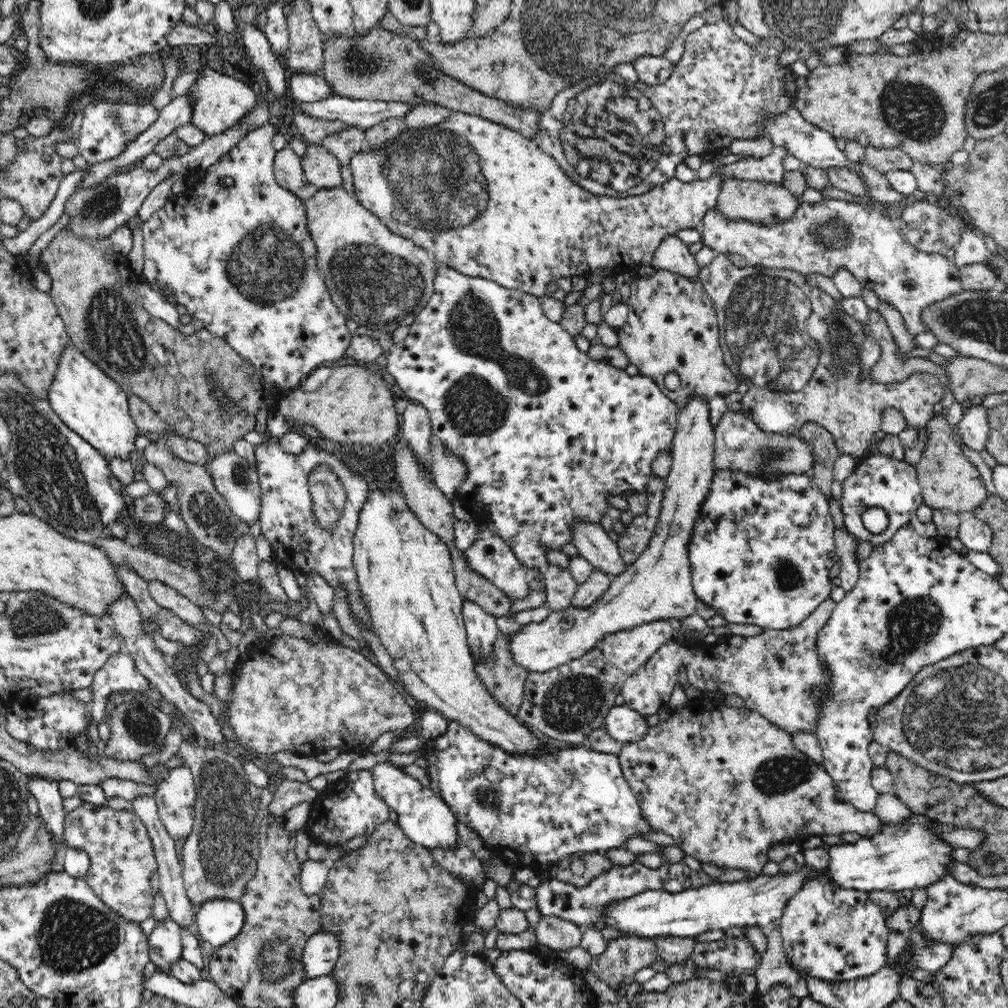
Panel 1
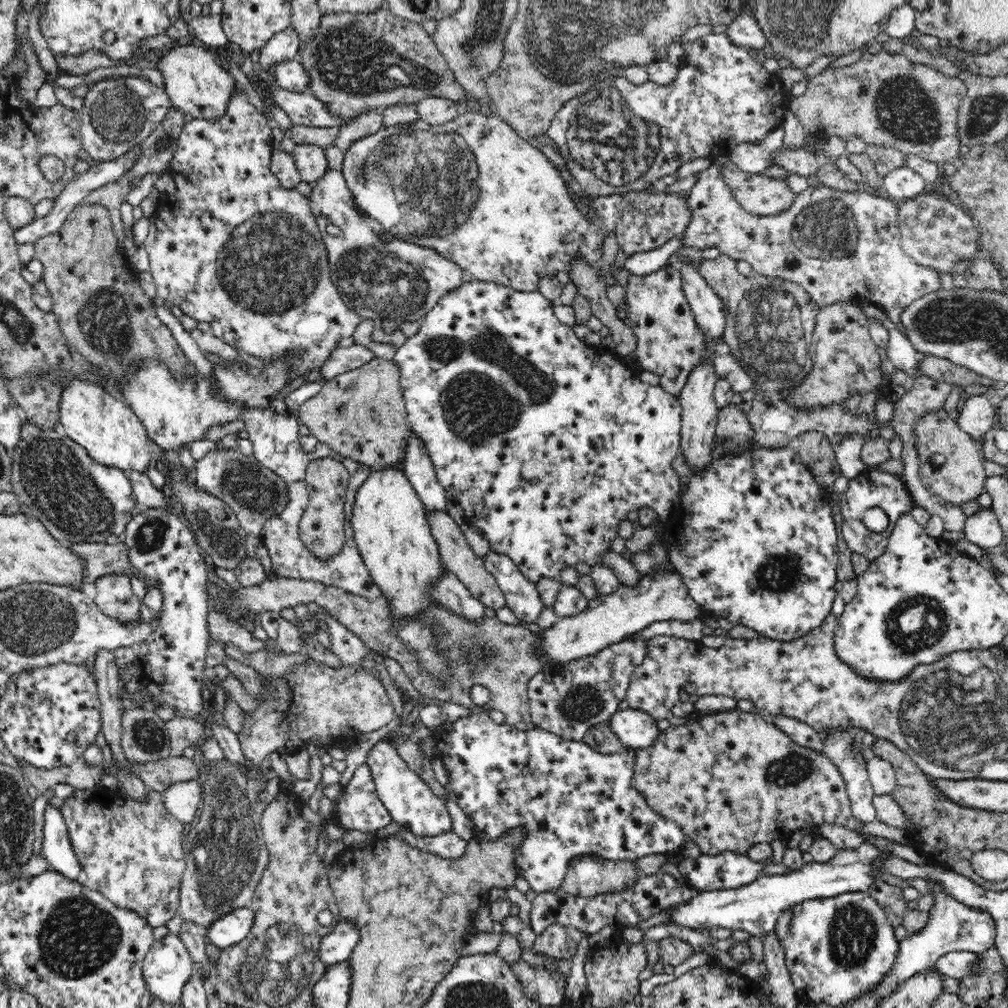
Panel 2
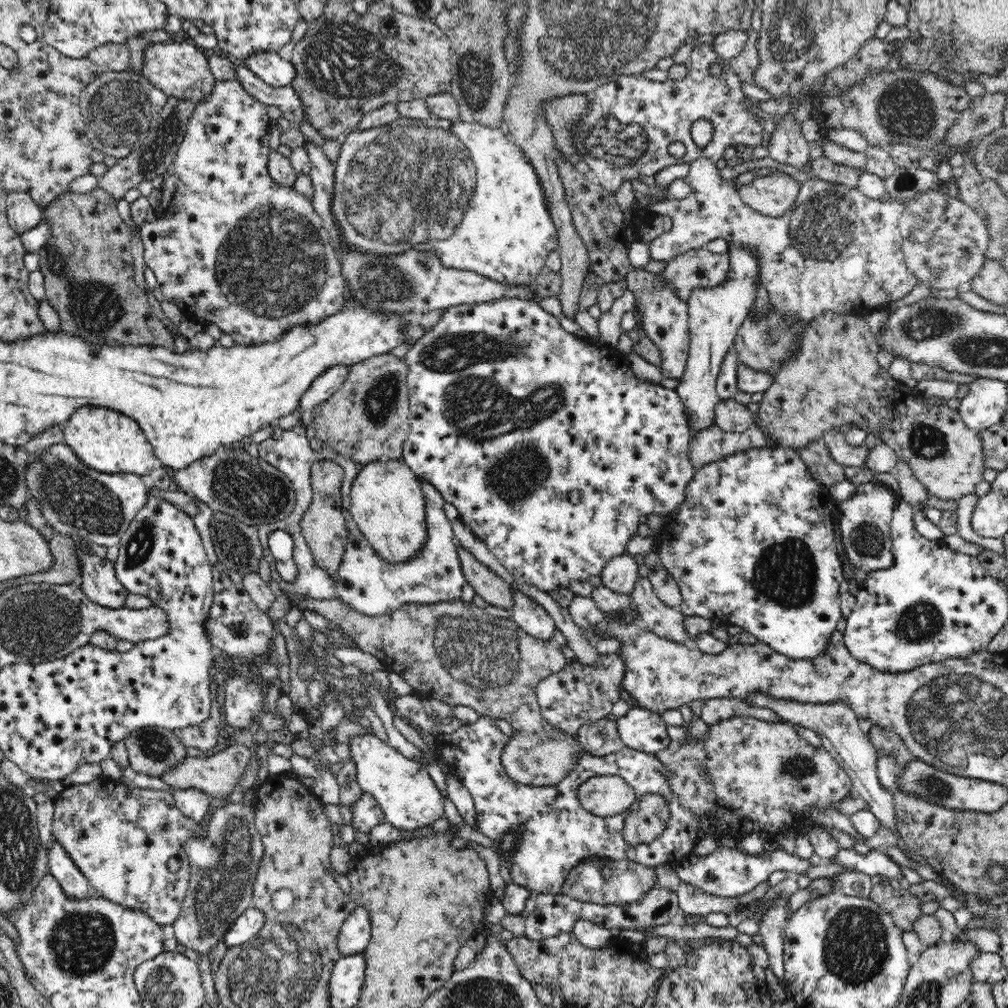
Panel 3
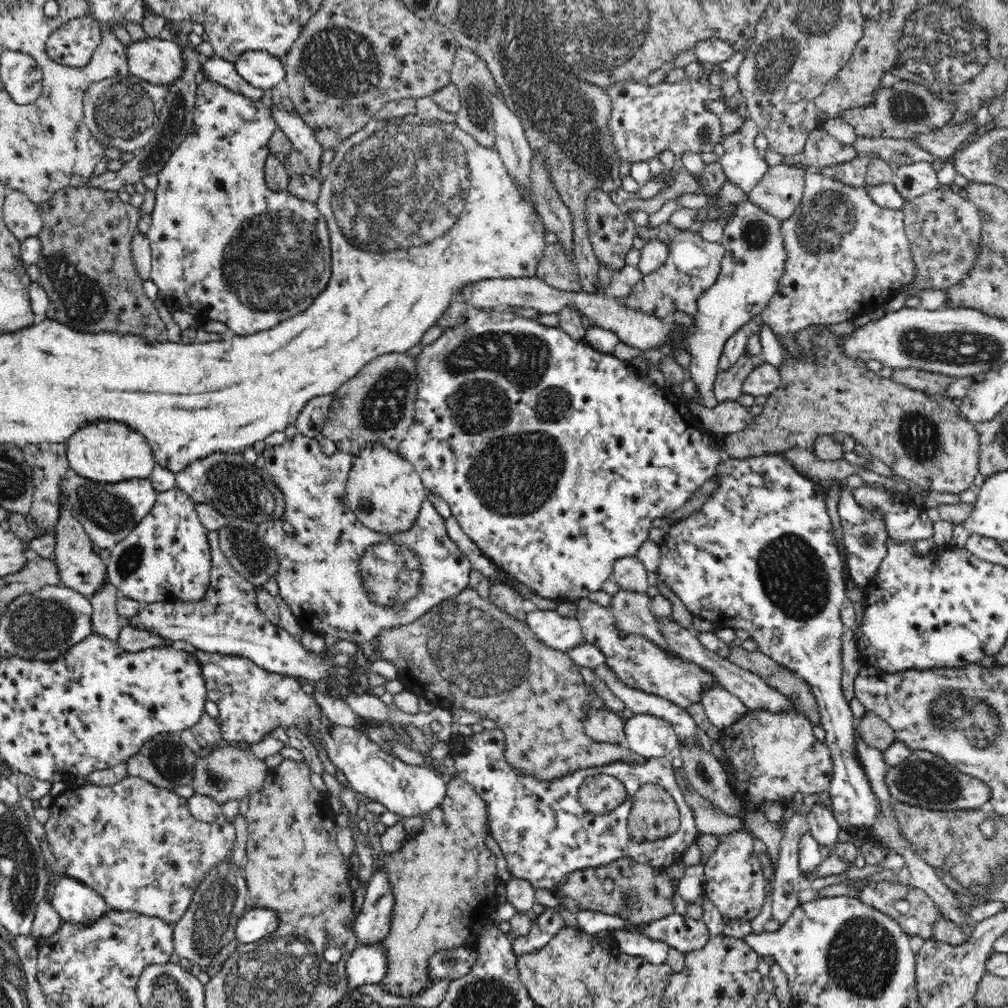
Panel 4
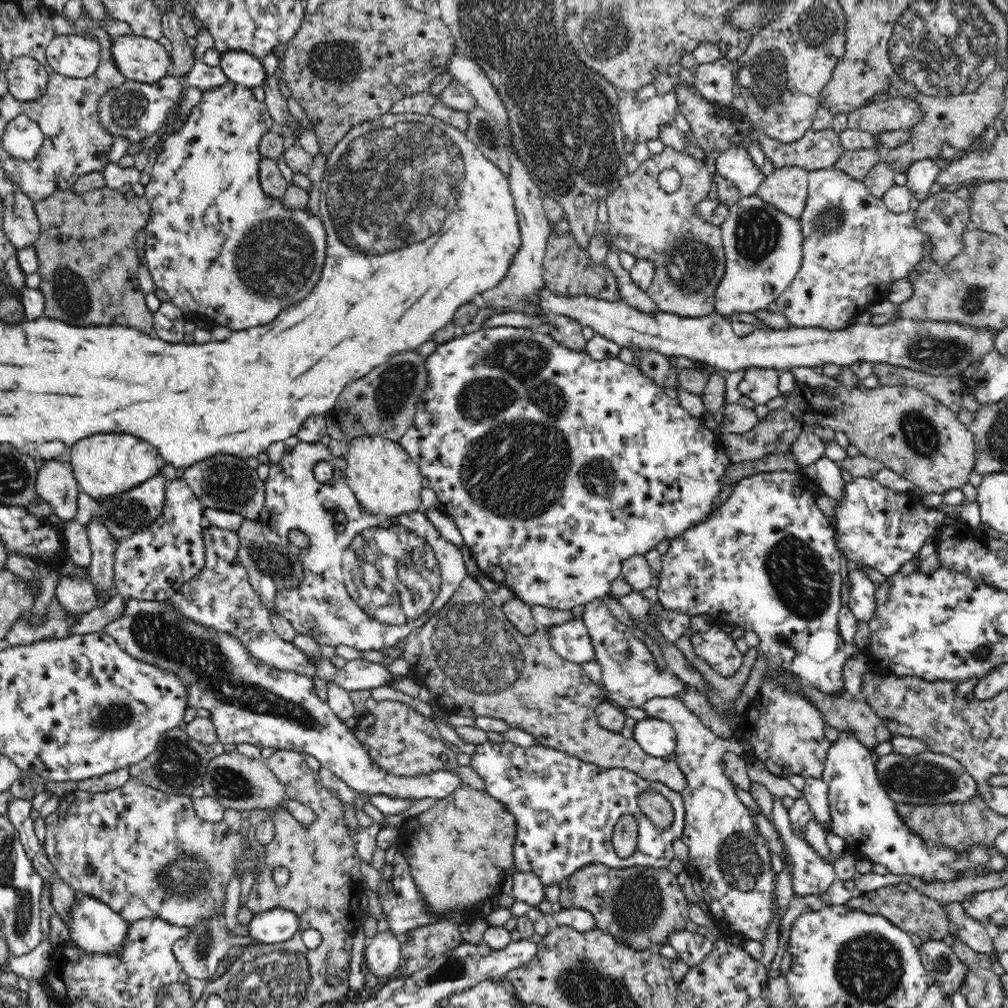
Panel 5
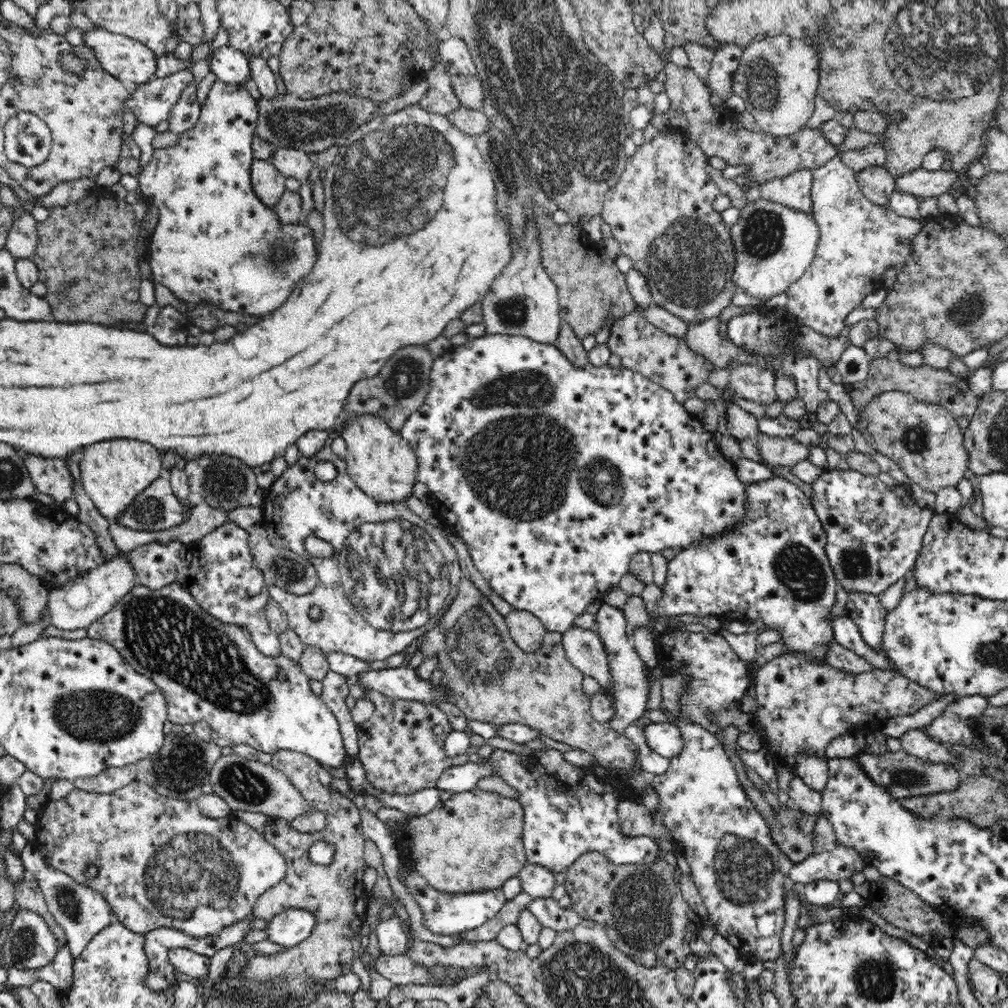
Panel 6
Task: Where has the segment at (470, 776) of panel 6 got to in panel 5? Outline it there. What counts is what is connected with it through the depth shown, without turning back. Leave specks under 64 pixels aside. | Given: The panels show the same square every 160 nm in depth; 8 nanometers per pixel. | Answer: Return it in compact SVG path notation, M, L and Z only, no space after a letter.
M126 598L124 610L119 619L109 623L103 630L118 643L118 646L136 660L154 665L162 671L174 673L188 691L186 709L205 708L216 729L217 740L220 744L252 744L262 750L275 748L291 750L304 755L314 756L320 761L321 768L330 770L339 776L356 793L367 792L376 794L383 792L390 796L411 796L411 798L446 798L464 783L454 771L437 771L432 774L418 776L418 778L399 778L389 776L379 770L368 757L368 751L358 741L355 733L346 727L346 723L338 718L329 707L327 701L322 701L318 695L312 679L304 674L280 670L275 666L267 665L252 656L242 641L227 633L218 633L210 627L202 627L198 623L182 616L167 600L138 600Z

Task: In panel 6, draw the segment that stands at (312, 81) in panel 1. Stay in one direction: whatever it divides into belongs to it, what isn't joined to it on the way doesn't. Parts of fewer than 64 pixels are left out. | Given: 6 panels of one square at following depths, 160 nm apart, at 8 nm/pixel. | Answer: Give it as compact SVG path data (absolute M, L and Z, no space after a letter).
M228 45L214 50L208 64L210 72L221 82L245 84L251 78L248 59L249 56Z

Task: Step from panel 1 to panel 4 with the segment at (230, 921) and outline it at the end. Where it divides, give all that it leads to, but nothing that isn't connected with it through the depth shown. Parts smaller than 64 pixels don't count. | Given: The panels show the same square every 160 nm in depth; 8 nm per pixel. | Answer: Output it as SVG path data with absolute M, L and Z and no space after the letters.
M250 908L238 919L235 939L250 944L268 937L278 927L279 918L273 910Z

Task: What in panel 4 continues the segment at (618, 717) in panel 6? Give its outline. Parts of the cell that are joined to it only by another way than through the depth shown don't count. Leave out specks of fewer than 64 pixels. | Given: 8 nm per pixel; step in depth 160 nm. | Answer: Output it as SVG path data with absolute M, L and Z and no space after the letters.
M589 597L580 599L577 605L576 618L580 622L585 642L596 646L604 654L608 669L627 687L655 694L686 709L690 704L700 701L700 694L706 686L717 684L714 677L702 671L698 665L664 653L658 645L650 643L641 635L627 638L622 636L609 607L600 606Z

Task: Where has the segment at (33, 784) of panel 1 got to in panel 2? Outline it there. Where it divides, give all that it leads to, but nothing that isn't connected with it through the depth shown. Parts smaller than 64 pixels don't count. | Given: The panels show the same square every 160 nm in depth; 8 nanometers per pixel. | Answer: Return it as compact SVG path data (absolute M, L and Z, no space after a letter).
M47 804L44 816L41 852L47 860L48 867L71 881L82 881L84 873L71 845L60 809Z

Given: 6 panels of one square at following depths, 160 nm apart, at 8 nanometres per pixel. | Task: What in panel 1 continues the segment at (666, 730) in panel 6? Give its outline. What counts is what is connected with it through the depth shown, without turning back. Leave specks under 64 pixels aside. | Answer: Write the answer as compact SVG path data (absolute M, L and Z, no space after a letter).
M625 704L614 705L605 718L608 734L623 744L638 742L649 728L647 717Z

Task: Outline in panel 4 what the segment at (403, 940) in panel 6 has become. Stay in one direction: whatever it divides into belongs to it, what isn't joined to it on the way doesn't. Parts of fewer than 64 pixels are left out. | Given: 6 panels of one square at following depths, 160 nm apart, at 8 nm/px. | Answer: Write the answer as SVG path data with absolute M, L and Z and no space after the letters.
M382 940L358 944L346 963L350 991L361 984L378 985L386 978L390 968Z

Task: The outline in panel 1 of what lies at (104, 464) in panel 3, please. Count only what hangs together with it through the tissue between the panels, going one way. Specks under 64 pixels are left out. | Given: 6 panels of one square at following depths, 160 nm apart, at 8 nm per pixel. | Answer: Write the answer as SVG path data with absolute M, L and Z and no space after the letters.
M72 344L64 349L60 357L57 375L52 381L48 396L48 401L54 412L64 421L68 429L90 443L94 449L98 450L98 453L108 460L111 458L130 460L130 454L137 450L134 442L140 432L128 412L127 393L116 381L106 375L98 365L94 365L92 361L82 356L82 352L78 351Z

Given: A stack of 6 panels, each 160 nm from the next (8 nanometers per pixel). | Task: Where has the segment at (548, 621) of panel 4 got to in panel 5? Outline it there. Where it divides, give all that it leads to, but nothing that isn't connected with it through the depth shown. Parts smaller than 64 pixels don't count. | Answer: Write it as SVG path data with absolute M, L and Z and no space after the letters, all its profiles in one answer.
M579 618L570 620L566 624L560 624L560 626L554 626L549 628L550 630L550 641L554 650L567 661L582 665L586 661L596 661L595 650L590 639L586 624Z

